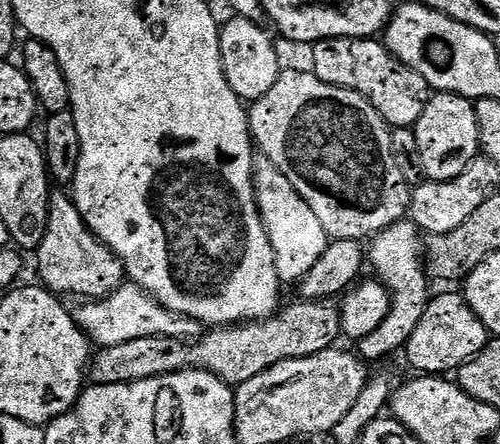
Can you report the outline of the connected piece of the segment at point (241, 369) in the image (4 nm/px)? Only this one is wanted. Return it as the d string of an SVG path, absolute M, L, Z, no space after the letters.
M299 300L299 305L290 305L268 317L264 321L247 321L229 327L214 327L193 343L176 337L145 337L134 339L119 345L107 345L102 353L93 358L88 369L88 377L96 385L115 385L116 383L136 383L142 379L152 379L160 375L175 373L181 369L203 369L216 375L231 387L247 385L256 375L276 367L276 363L284 363L288 359L304 359L312 355L320 355L320 351L328 351L339 344L338 337L342 332L342 311L333 300L307 301Z

